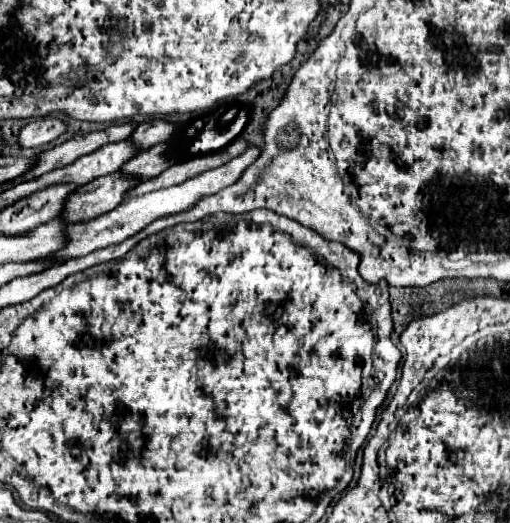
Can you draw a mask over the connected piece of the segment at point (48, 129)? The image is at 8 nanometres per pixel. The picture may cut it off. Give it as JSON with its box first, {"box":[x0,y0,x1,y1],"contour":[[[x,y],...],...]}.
{"box":[17,117,65,147],"contour":[[[45,117],[25,125],[17,135],[17,143],[19,147],[39,147],[57,139],[63,131],[65,131],[65,125],[59,119]]]}

